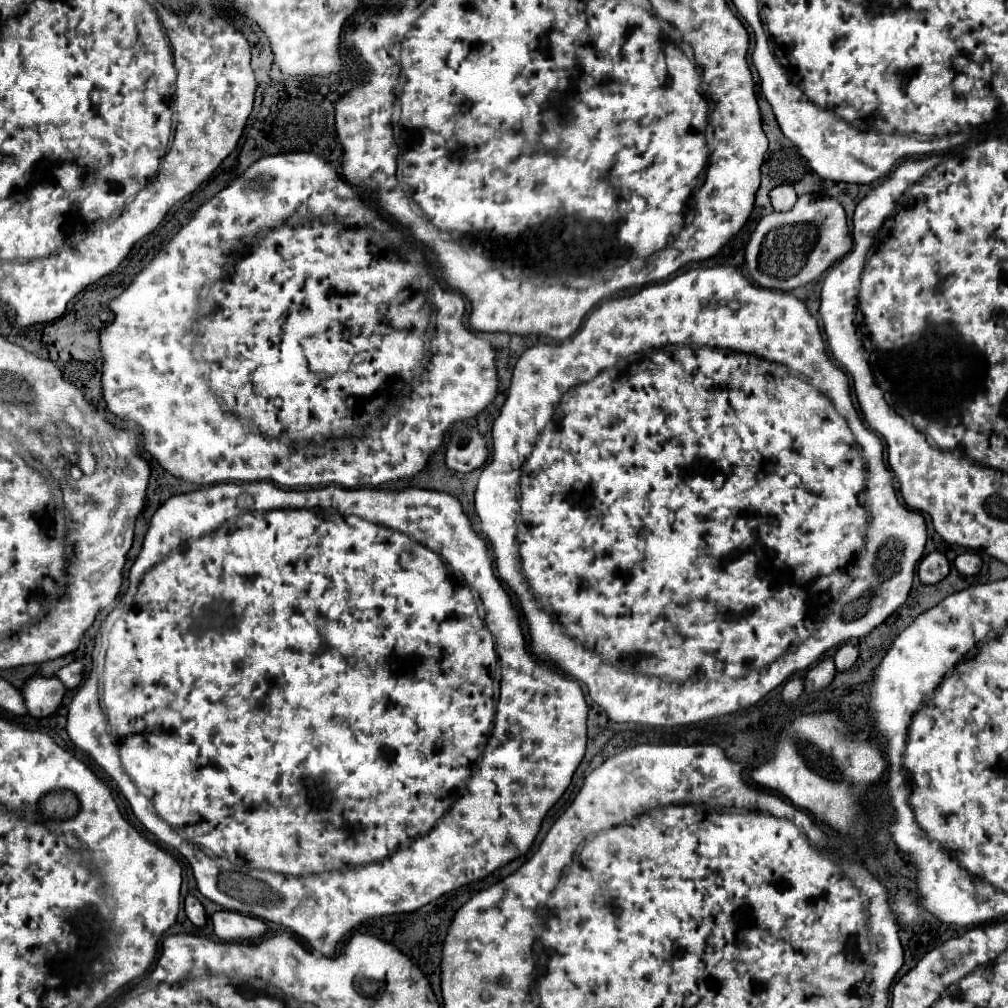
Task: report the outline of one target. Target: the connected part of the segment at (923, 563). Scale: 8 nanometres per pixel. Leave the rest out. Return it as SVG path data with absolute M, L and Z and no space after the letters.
M932 552L924 556L918 564L918 576L922 584L938 584L950 572L950 562L942 552Z

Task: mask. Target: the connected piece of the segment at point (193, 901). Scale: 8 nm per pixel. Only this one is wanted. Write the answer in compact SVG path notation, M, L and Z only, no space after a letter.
M186 896L186 900L184 900L184 910L186 910L186 914L188 914L188 918L190 918L192 924L196 924L196 926L204 926L204 924L206 924L206 918L208 918L208 916L206 916L204 906L200 904L198 898Z

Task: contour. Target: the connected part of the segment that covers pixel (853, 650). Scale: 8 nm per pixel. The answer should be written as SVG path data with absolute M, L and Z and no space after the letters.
M844 644L838 648L836 656L834 656L834 664L836 664L836 670L838 672L844 672L848 670L858 658L858 648L854 644Z

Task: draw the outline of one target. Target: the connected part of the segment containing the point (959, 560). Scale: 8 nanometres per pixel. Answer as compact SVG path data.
M962 552L960 556L956 556L954 566L958 568L960 574L964 574L964 576L974 576L974 574L978 574L980 568L982 568L982 558L980 558L978 554L974 554L974 552Z

